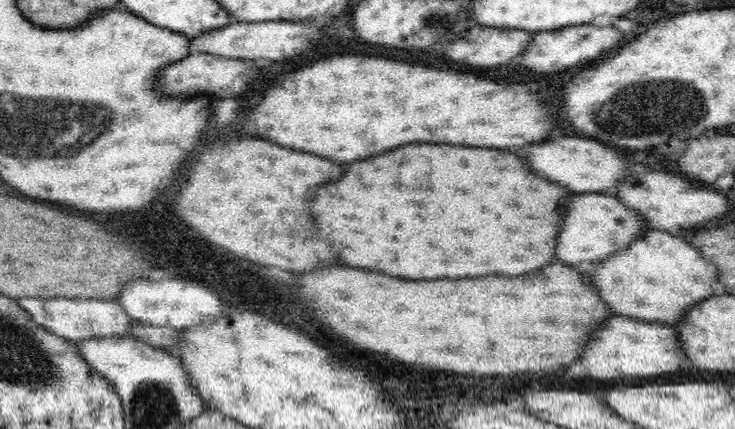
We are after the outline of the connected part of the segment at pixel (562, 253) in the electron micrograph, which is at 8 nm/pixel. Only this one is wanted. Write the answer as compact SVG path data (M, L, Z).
M604 193L574 194L568 198L562 214L564 218L556 244L556 260L578 268L608 258L612 252L626 248L632 240L651 230L635 210L625 208L622 201Z

